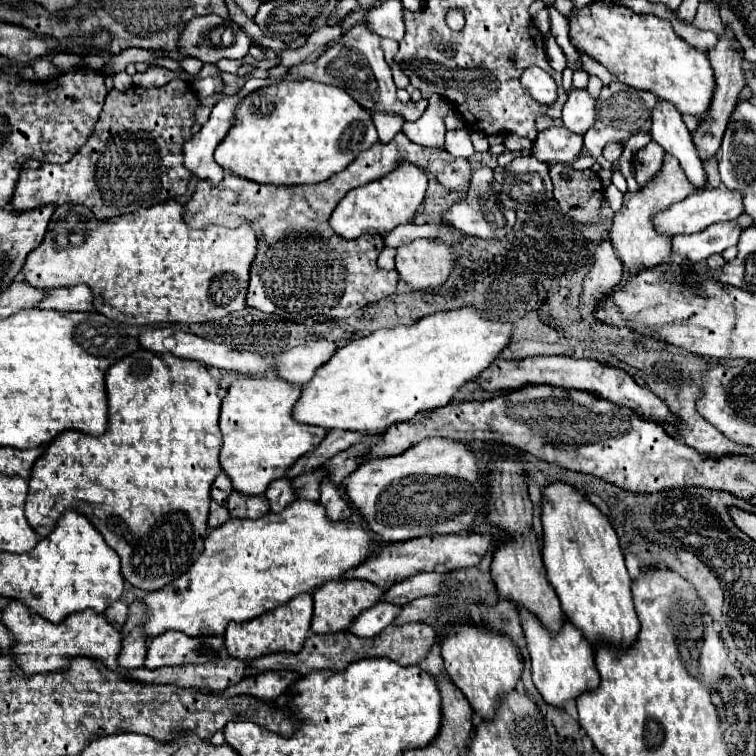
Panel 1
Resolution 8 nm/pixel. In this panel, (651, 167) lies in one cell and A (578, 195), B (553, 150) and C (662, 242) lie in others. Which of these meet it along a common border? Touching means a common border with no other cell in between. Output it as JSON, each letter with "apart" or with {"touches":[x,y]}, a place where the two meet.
{"A":"apart","B":"apart","C":{"touches":[657,172]}}

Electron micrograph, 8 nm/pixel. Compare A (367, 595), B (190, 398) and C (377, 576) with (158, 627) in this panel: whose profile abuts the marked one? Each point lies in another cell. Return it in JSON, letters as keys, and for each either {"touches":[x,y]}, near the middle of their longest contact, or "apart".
{"A":{"touches":[325,582]},"B":{"touches":[186,571]},"C":{"touches":[363,562]}}

